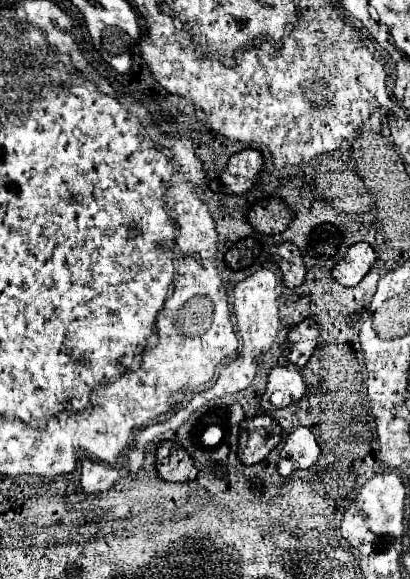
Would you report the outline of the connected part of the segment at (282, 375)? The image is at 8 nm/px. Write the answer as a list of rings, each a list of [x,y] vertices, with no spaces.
[[[277,366],[267,376],[267,388],[261,396],[261,410],[277,410],[297,402],[305,394],[305,380],[299,370],[287,370]]]

